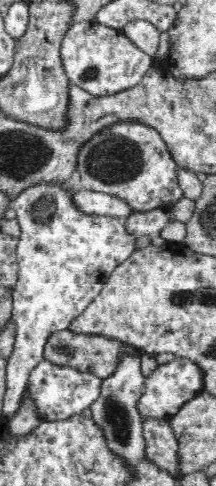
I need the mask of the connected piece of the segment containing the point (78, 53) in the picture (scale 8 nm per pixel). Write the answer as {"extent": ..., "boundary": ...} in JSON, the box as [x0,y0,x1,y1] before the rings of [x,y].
{"extent":[60,18,155,95],"boundary":[[[96,18],[71,25],[64,34],[60,50],[63,67],[71,83],[93,95],[107,95],[134,86],[155,63],[148,54],[137,48],[123,31],[100,24]]]}

